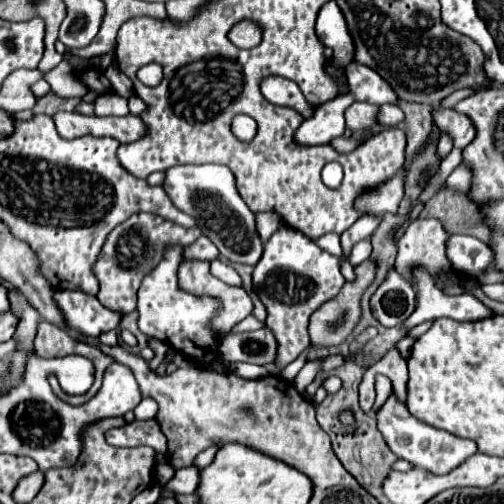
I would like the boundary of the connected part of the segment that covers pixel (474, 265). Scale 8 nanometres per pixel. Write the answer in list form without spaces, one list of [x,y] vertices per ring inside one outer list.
[[[453,234],[449,236],[445,250],[453,270],[465,272],[467,276],[473,278],[479,278],[483,272],[491,270],[495,262],[491,248],[473,236]]]

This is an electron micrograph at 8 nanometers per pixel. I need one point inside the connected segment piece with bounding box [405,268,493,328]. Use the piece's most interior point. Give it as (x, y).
(432, 303)

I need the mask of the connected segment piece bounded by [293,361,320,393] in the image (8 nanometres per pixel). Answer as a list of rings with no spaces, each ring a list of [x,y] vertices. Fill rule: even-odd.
[[[319,361],[307,362],[293,380],[293,386],[295,386],[299,393],[303,393],[306,390],[306,387],[315,379],[317,375],[317,364],[319,373]]]

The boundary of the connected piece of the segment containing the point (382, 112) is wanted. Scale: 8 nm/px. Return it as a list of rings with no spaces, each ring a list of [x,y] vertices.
[[[393,104],[379,106],[379,116],[377,116],[379,126],[399,126],[403,120],[405,120],[405,114],[399,106],[393,106]]]

